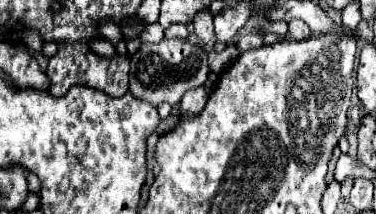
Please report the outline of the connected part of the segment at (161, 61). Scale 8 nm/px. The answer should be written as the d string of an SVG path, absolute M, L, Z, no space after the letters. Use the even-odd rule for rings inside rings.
M162 39L160 43L144 43L138 53L130 57L130 91L138 99L160 105L162 101L176 105L190 89L200 87L210 75L208 53L202 45L178 39Z

